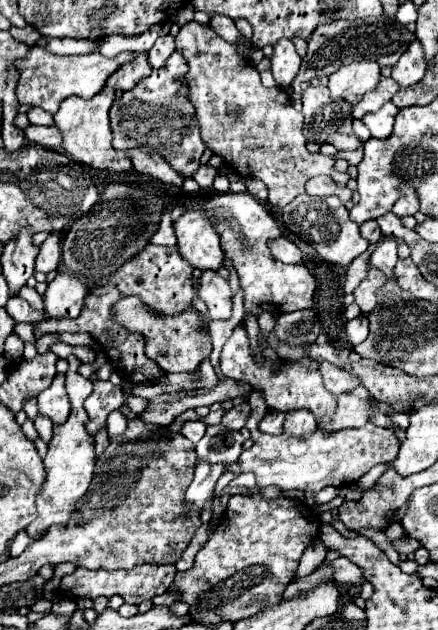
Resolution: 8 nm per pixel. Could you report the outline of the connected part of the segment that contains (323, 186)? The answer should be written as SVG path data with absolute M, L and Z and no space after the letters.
M318 175L318 177L312 177L312 179L306 183L306 193L308 193L308 195L314 195L314 197L338 195L342 203L346 203L346 201L352 197L352 191L350 191L348 187L336 185L336 183L332 181L332 177L328 177L328 175Z

